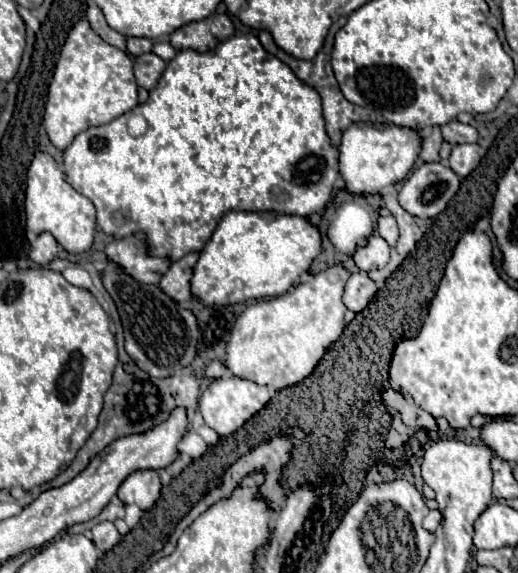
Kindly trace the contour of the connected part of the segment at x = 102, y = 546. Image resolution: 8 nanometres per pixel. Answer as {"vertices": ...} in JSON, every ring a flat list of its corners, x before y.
{"vertices":[[99,522,91,528,91,540,101,552,109,552,121,540,121,534,113,522]]}

